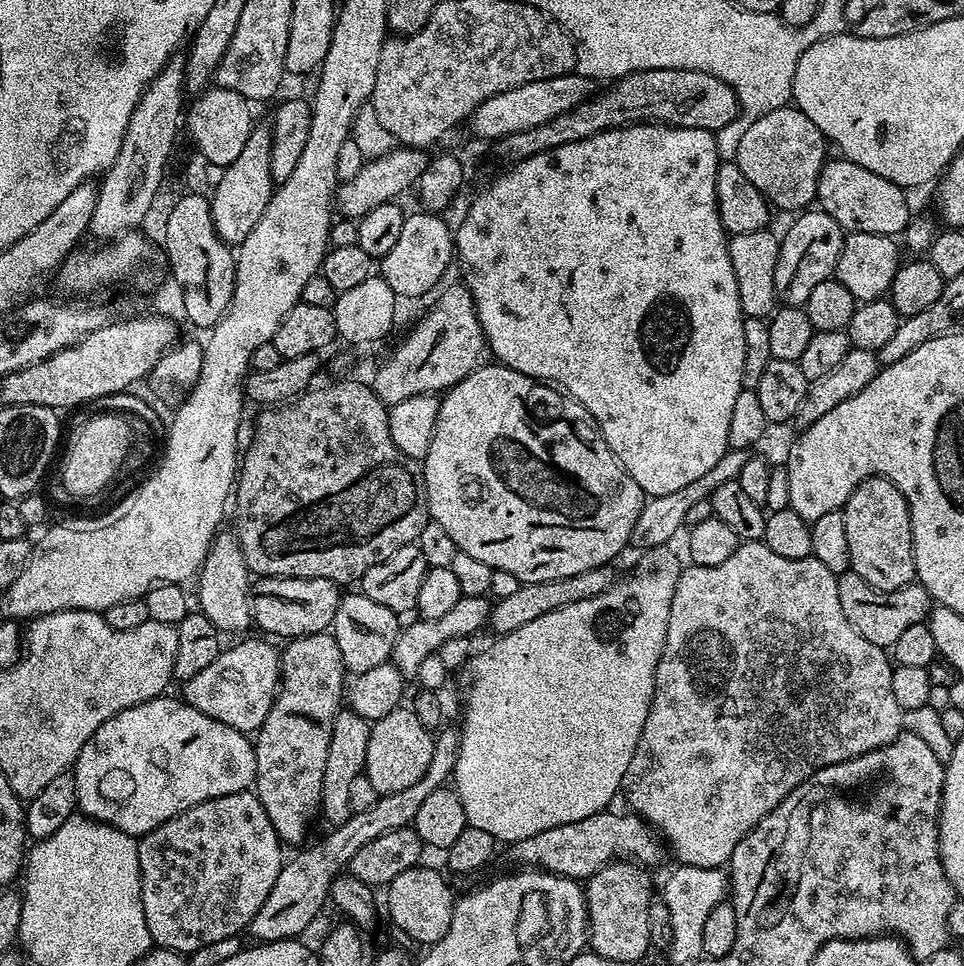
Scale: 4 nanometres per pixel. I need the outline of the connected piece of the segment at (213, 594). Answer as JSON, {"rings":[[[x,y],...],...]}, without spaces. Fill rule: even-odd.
{"rings":[[[217,531],[216,538],[208,547],[208,553],[203,564],[200,565],[196,596],[201,600],[202,611],[210,622],[219,628],[221,633],[228,633],[229,628],[244,628],[253,623],[252,606],[249,597],[244,597],[244,576],[248,567],[240,549],[240,543],[235,531]]]}

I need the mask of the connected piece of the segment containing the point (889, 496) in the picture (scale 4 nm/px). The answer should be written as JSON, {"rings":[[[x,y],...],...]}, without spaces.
{"rings":[[[884,476],[866,478],[857,486],[854,494],[850,494],[842,511],[846,528],[846,546],[850,550],[850,562],[852,563],[851,571],[856,572],[858,578],[862,578],[867,584],[883,592],[893,592],[916,580],[910,510],[902,490],[898,490],[894,482],[890,482]]]}

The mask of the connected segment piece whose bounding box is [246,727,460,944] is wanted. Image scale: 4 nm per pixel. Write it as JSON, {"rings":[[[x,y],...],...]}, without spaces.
{"rings":[[[447,728],[435,735],[430,765],[418,782],[405,790],[383,793],[366,810],[353,813],[346,822],[335,825],[330,830],[332,832],[322,840],[309,843],[300,850],[302,852],[285,863],[278,874],[278,882],[274,882],[274,890],[270,890],[266,902],[262,902],[258,914],[254,914],[254,918],[248,923],[246,932],[253,936],[253,941],[269,944],[275,940],[295,939],[302,935],[300,933],[313,922],[323,904],[327,903],[333,881],[347,867],[354,854],[362,846],[366,846],[366,842],[373,841],[390,830],[405,828],[415,821],[423,799],[443,787],[455,773],[460,748],[459,733],[454,728]]]}

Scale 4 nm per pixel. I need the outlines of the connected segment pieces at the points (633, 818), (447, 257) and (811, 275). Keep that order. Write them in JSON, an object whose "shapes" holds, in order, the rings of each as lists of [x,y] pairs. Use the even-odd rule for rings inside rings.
{"shapes":[[[[605,810],[602,812],[595,812],[594,814],[590,814],[590,818],[582,818],[578,822],[566,822],[566,826],[554,826],[550,830],[542,830],[540,834],[534,834],[528,838],[522,838],[518,843],[511,845],[507,849],[508,856],[513,860],[513,865],[516,866],[531,866],[533,869],[539,870],[541,872],[552,872],[555,876],[565,876],[566,878],[570,878],[571,880],[575,880],[577,882],[587,881],[588,877],[594,875],[598,870],[605,868],[607,864],[611,864],[613,862],[635,862],[641,866],[649,866],[648,864],[656,864],[660,859],[663,858],[664,852],[666,856],[666,848],[662,843],[661,837],[657,835],[648,823],[644,820],[640,819],[639,816],[635,814],[627,814],[628,816],[619,816],[618,813],[612,812],[613,810]]],[[[419,210],[405,215],[402,234],[394,247],[379,257],[378,272],[397,297],[424,296],[448,272],[448,263],[454,260],[454,232],[443,220],[443,215],[432,210]]],[[[804,210],[795,217],[788,233],[780,240],[778,266],[774,266],[774,290],[777,301],[784,306],[802,306],[810,298],[818,282],[835,273],[836,263],[844,245],[844,229],[822,210]]]]}

